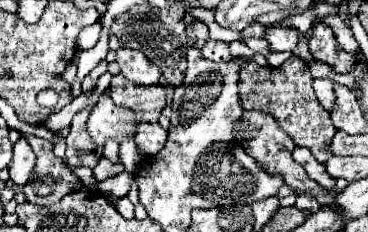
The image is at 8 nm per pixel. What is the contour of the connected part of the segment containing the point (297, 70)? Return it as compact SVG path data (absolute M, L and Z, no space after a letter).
M288 60L280 68L262 68L258 64L242 70L242 94L246 94L246 110L270 112L282 126L282 130L294 140L296 146L306 146L318 162L330 158L330 140L336 128L330 122L328 112L316 100L312 88L312 76L302 60Z

